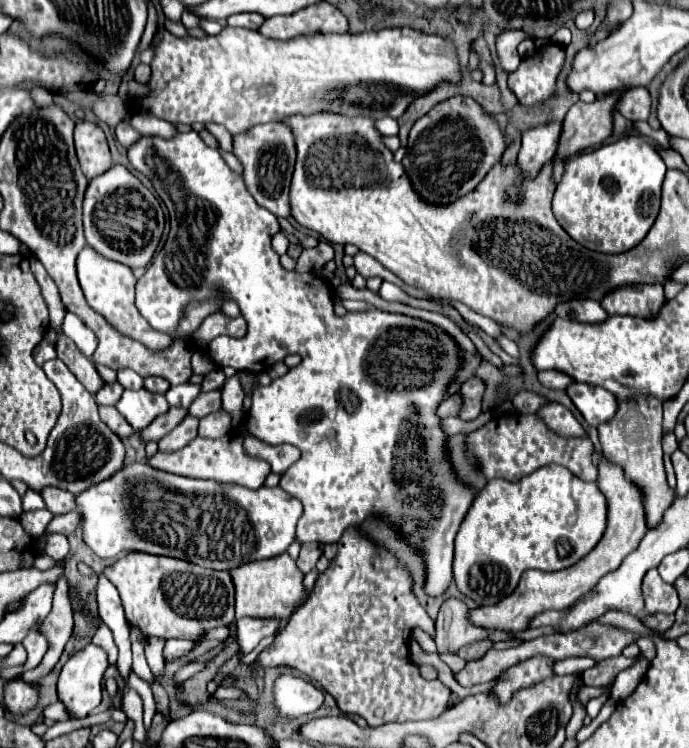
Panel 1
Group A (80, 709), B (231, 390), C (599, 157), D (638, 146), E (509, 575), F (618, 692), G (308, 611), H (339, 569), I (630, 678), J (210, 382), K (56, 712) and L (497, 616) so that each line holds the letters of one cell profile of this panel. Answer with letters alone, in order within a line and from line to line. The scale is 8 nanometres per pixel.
A
B
C D
E
F I
G H
J
K
L

